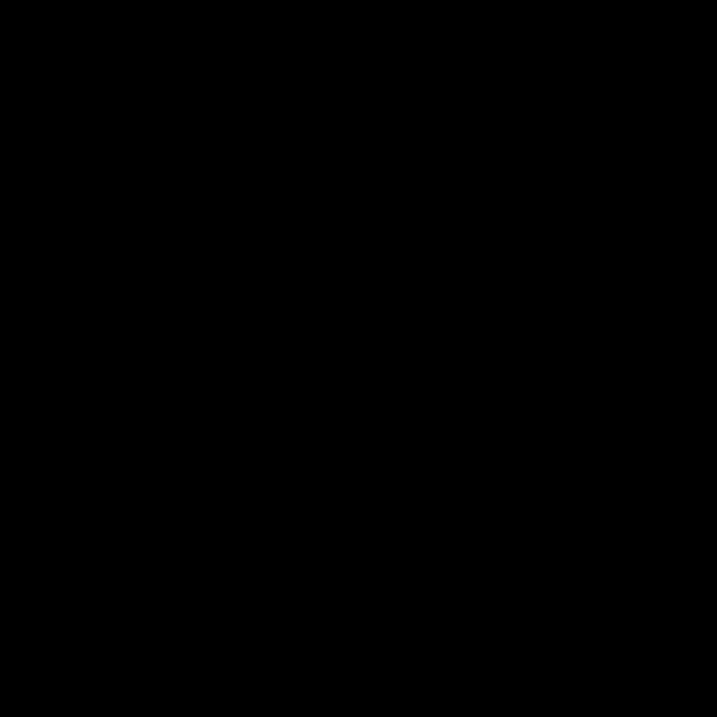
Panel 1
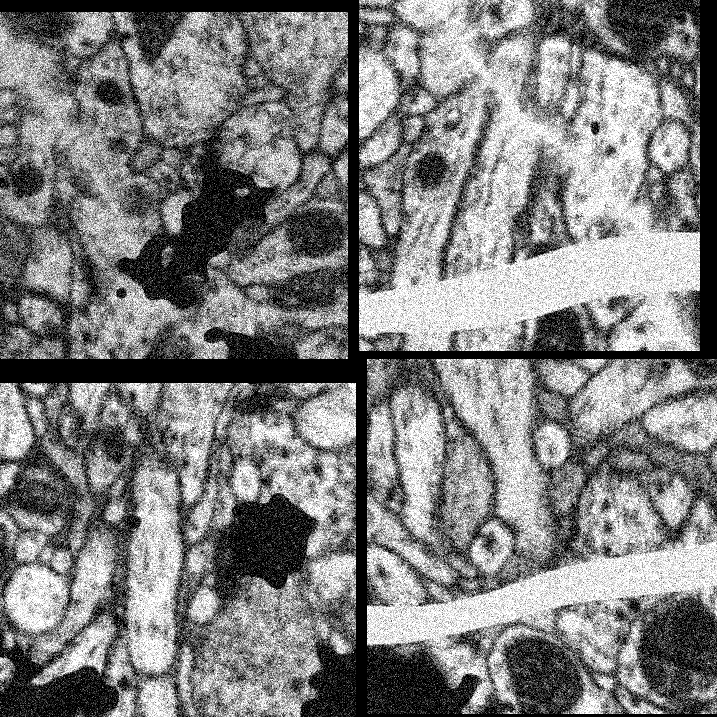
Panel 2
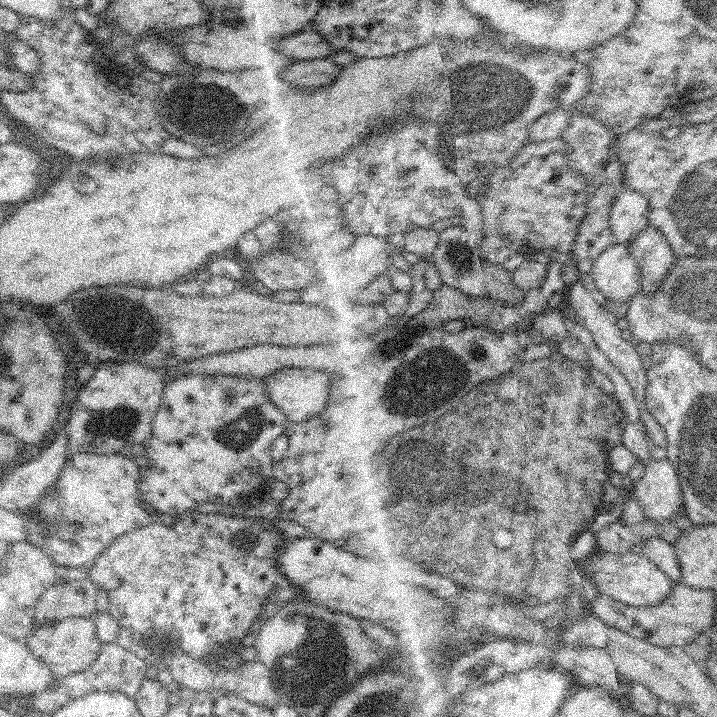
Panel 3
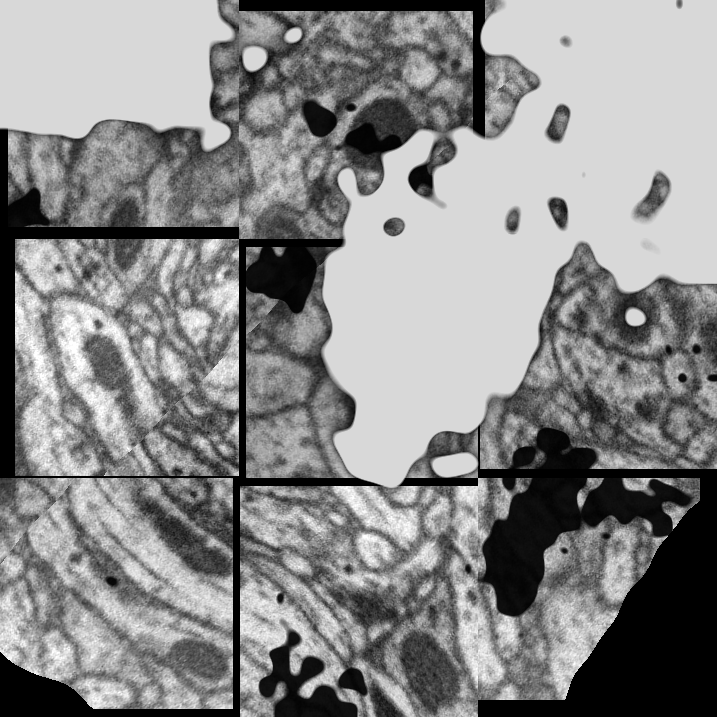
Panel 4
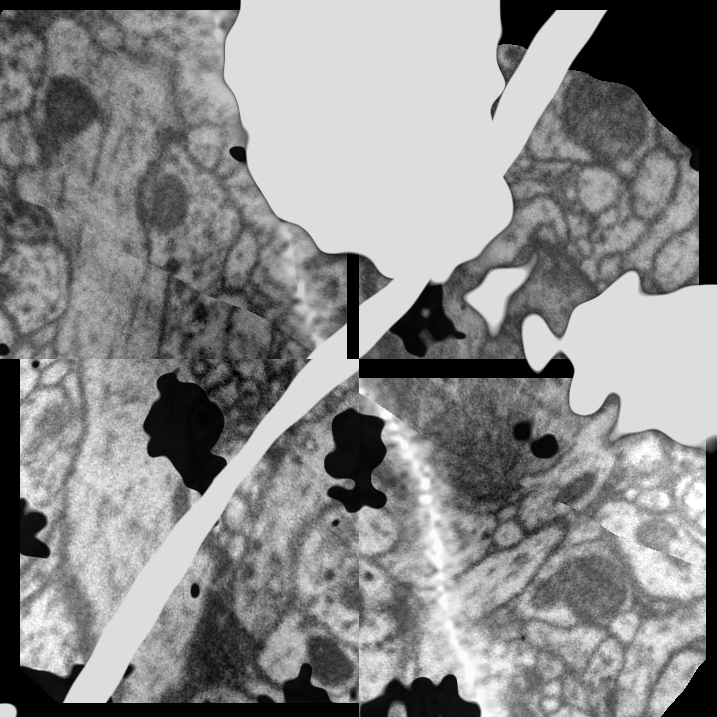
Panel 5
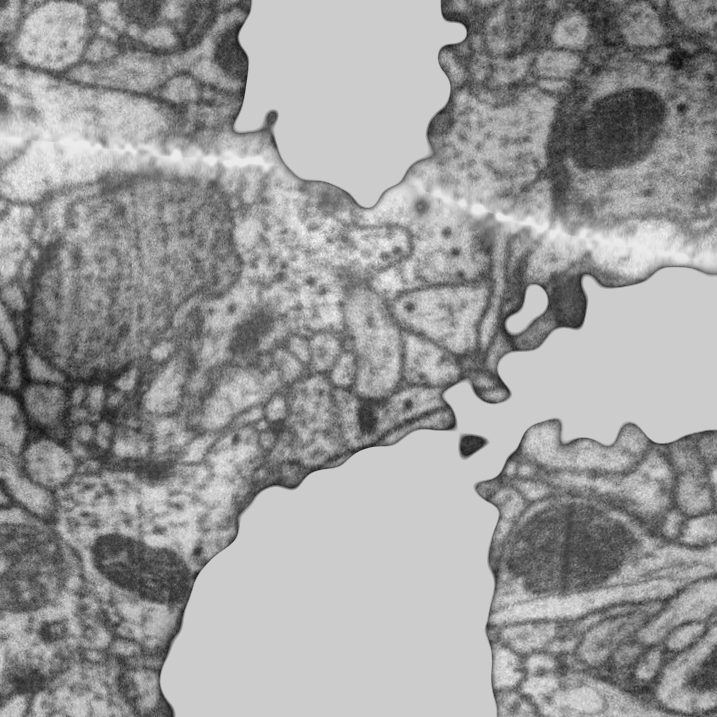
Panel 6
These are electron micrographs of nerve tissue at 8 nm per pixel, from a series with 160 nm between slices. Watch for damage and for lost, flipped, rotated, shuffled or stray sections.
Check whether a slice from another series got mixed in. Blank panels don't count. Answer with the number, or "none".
none

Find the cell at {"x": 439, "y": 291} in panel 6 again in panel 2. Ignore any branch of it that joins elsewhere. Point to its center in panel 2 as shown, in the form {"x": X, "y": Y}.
{"x": 397, "y": 584}

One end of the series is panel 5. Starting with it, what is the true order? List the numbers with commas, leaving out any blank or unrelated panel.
5, 3, 6, 2, 4

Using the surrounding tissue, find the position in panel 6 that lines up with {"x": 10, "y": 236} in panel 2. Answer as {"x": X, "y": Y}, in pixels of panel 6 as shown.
{"x": 178, "y": 382}

